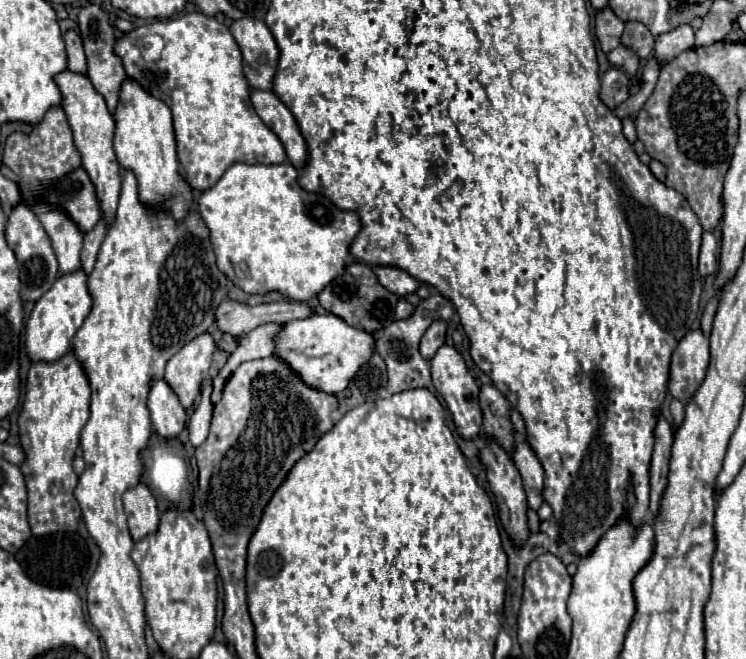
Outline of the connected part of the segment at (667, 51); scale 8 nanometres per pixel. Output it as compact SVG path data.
M688 23L678 25L676 29L662 33L656 37L656 47L654 47L654 55L662 61L668 63L672 57L680 55L686 49L694 47L694 31Z

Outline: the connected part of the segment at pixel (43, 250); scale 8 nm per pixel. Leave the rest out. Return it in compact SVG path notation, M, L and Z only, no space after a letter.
M20 203L12 215L8 217L8 227L6 227L6 241L10 249L14 251L20 267L20 281L22 281L22 291L20 297L24 303L36 303L56 281L56 271L58 271L58 261L52 251L50 239L34 215L32 209L28 209L24 203Z

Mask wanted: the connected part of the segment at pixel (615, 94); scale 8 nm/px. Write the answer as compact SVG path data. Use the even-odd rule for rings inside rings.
M610 67L604 77L602 77L602 89L600 89L600 99L606 107L612 111L628 99L628 77L624 75L622 69Z

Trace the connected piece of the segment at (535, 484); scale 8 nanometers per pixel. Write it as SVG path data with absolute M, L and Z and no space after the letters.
M516 443L514 463L520 469L520 475L522 475L522 481L524 481L528 507L538 511L538 507L544 503L544 499L542 499L544 469L542 469L536 453L532 451L532 447L528 443Z

